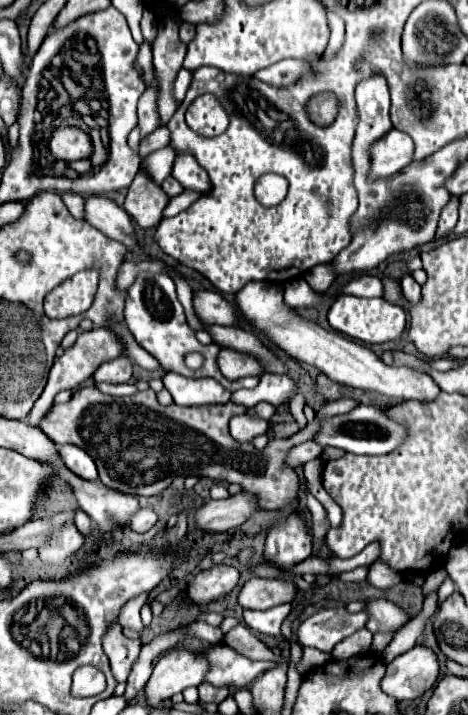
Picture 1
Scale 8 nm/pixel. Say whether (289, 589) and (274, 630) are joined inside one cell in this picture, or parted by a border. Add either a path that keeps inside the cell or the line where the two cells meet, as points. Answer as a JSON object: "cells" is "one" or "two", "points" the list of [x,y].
{"cells":"two","points":[[241,610],[269,610],[270,608],[273,608],[274,606],[279,606],[283,603],[290,603]]}

